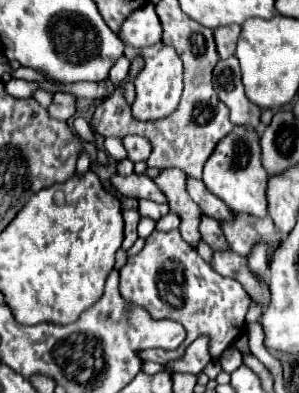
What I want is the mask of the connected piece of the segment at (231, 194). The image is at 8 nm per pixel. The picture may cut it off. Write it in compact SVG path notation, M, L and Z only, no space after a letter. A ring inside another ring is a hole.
M234 126L232 134L216 144L216 150L208 158L202 176L206 188L228 204L230 210L248 212L254 216L266 216L266 174L260 162L260 134L248 130L248 126Z

